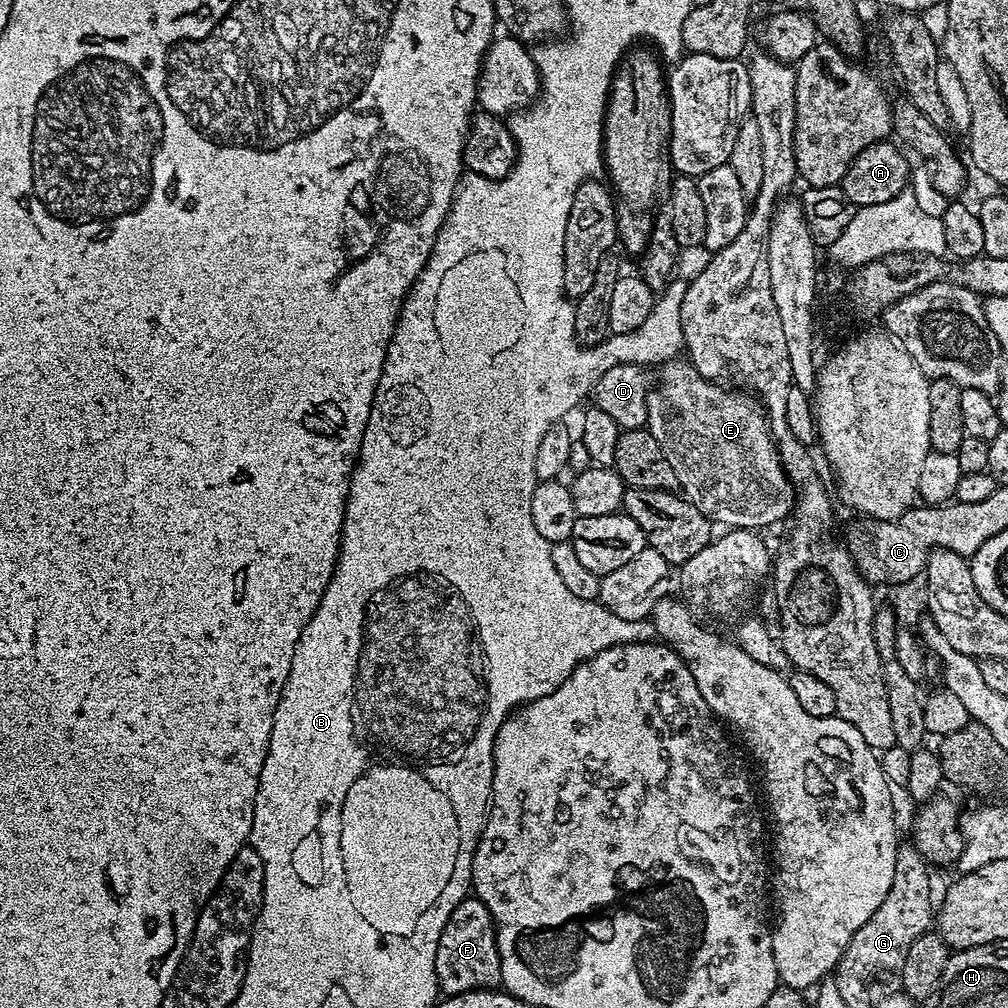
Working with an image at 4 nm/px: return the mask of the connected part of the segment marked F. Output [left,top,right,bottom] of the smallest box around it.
[434,898,501,996]

